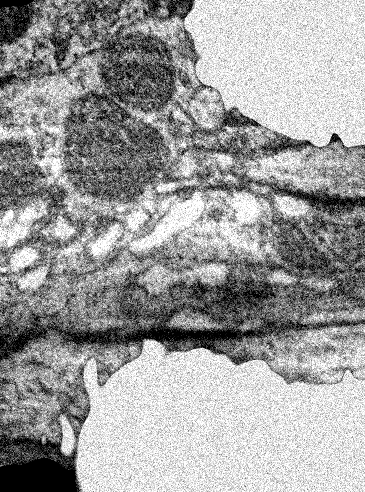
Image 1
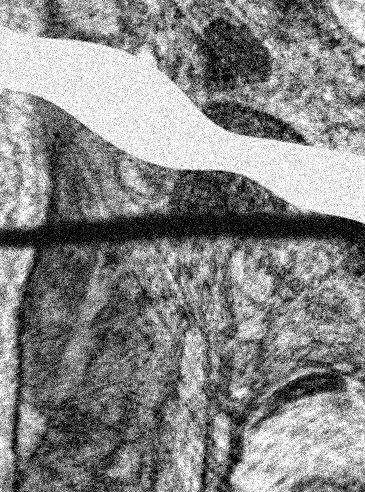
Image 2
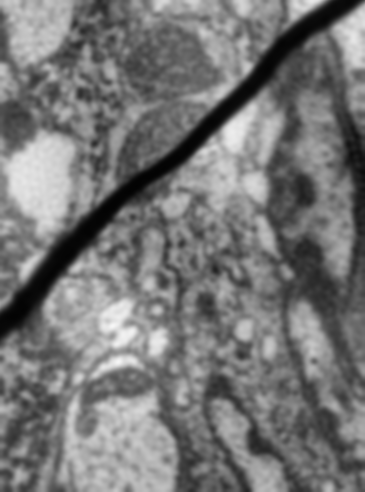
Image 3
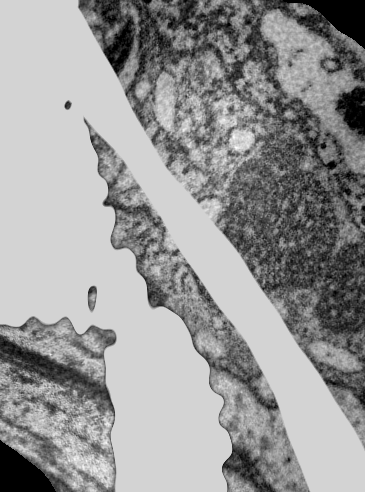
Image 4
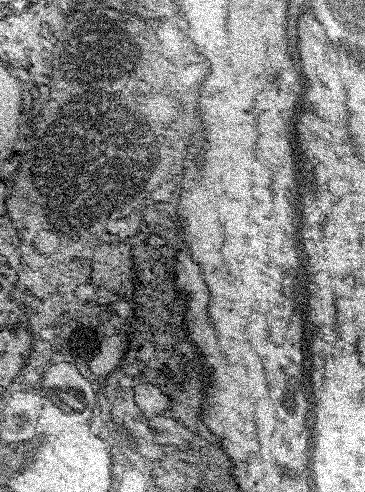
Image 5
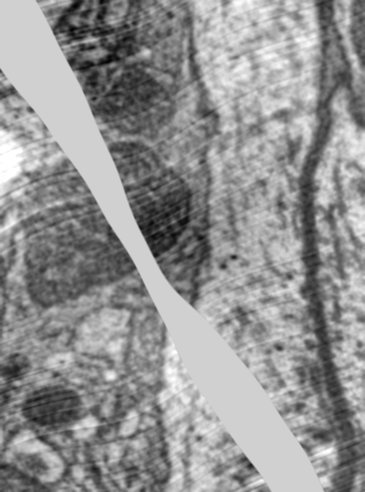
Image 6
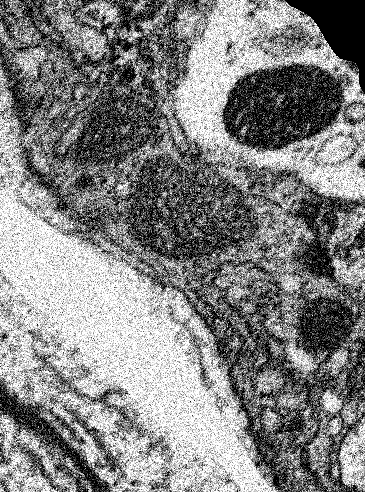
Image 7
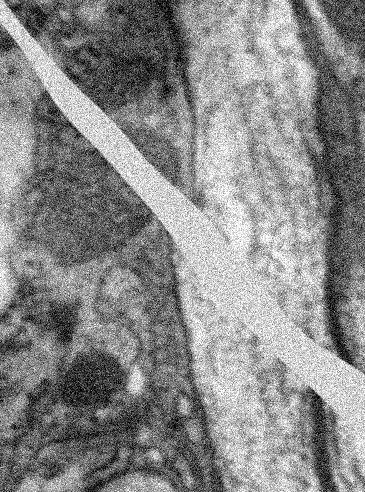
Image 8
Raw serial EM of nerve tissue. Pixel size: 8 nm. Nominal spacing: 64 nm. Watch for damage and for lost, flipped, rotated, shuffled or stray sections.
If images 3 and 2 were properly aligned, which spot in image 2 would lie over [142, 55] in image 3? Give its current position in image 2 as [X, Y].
[249, 50]

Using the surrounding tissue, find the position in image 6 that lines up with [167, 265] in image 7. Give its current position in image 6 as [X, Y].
[184, 243]

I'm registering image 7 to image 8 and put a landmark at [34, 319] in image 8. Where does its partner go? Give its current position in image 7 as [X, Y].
[329, 234]

